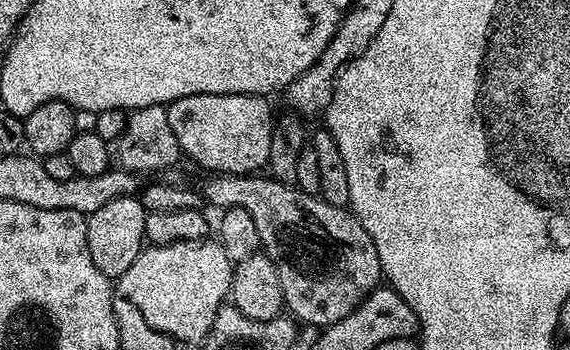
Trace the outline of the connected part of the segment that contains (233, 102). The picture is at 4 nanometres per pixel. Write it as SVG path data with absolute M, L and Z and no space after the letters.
M247 93L187 95L169 102L167 119L171 119L171 131L179 139L182 154L209 169L205 171L253 175L268 166L271 155L275 109L265 101L264 96Z

